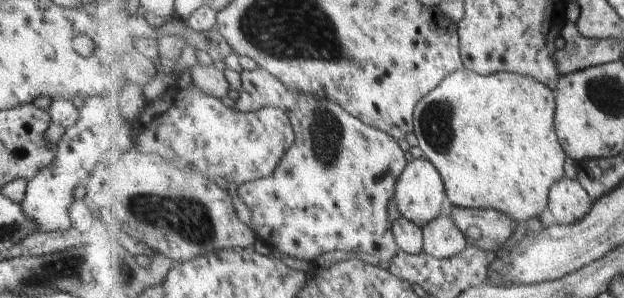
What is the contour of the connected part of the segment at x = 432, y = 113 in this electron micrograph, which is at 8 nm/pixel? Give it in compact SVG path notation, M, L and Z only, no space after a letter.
M464 68L463 70L452 73L428 93L420 105L415 109L415 137L418 139L418 146L423 152L424 157L428 158L439 169L440 175L443 177L444 185L447 189L447 197L452 205L463 208L492 208L506 214L516 224L524 223L524 221L534 220L538 215L549 207L549 193L551 187L564 177L564 163L566 153L562 142L559 140L559 135L555 126L555 111L557 110L557 101L555 92L552 88L544 85L535 77L525 76L516 72L496 72L484 76L476 73L471 69Z

